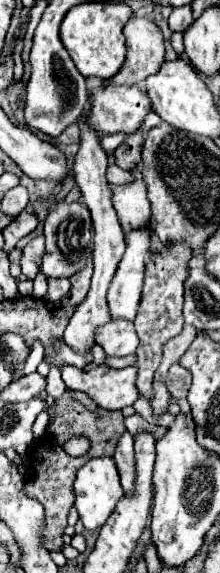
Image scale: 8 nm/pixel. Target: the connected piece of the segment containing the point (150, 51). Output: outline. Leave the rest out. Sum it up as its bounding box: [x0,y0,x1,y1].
[104,18,164,86]

